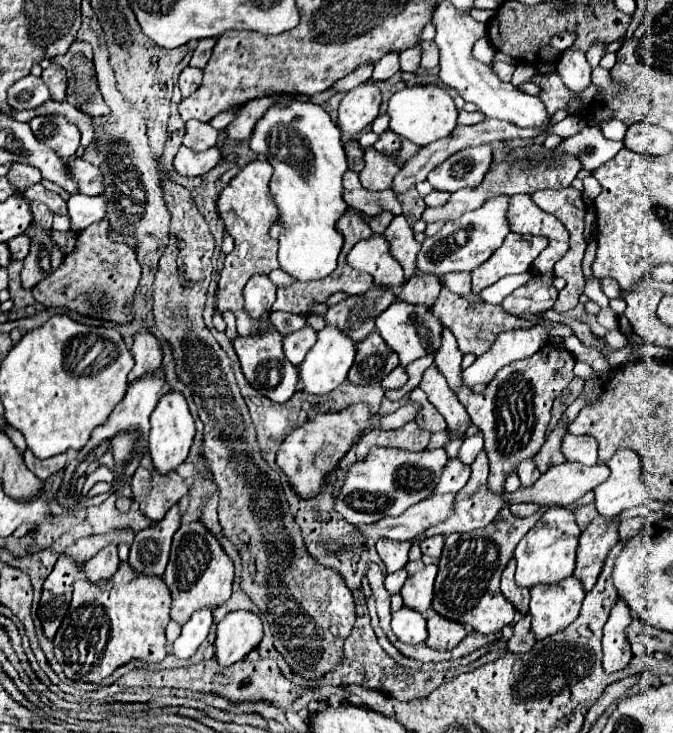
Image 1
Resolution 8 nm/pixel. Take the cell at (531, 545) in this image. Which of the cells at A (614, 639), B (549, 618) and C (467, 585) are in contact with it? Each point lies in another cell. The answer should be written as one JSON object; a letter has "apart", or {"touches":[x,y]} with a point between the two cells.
{"A":"apart","B":{"touches":[551,582]},"C":{"touches":[535,523]}}

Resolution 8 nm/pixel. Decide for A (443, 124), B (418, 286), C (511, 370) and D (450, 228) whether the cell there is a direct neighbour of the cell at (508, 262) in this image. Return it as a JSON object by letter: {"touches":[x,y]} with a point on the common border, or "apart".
{"A":"apart","B":"apart","C":"apart","D":{"touches":[492,253]}}

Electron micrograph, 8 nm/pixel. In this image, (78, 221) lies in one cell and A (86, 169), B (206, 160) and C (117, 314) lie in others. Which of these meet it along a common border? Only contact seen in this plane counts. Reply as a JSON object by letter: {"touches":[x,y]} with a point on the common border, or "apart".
{"A":{"touches":[89,195]},"B":"apart","C":{"touches":[90,224]}}

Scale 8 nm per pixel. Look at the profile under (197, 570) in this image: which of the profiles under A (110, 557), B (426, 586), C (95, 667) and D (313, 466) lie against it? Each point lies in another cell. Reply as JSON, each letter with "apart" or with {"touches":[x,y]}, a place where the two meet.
{"A":"apart","B":"apart","C":{"touches":[170,595]},"D":"apart"}

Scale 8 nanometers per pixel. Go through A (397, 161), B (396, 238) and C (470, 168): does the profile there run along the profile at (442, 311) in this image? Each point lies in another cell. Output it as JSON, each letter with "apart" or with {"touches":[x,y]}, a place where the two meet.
{"A":"apart","B":"apart","C":"apart"}

